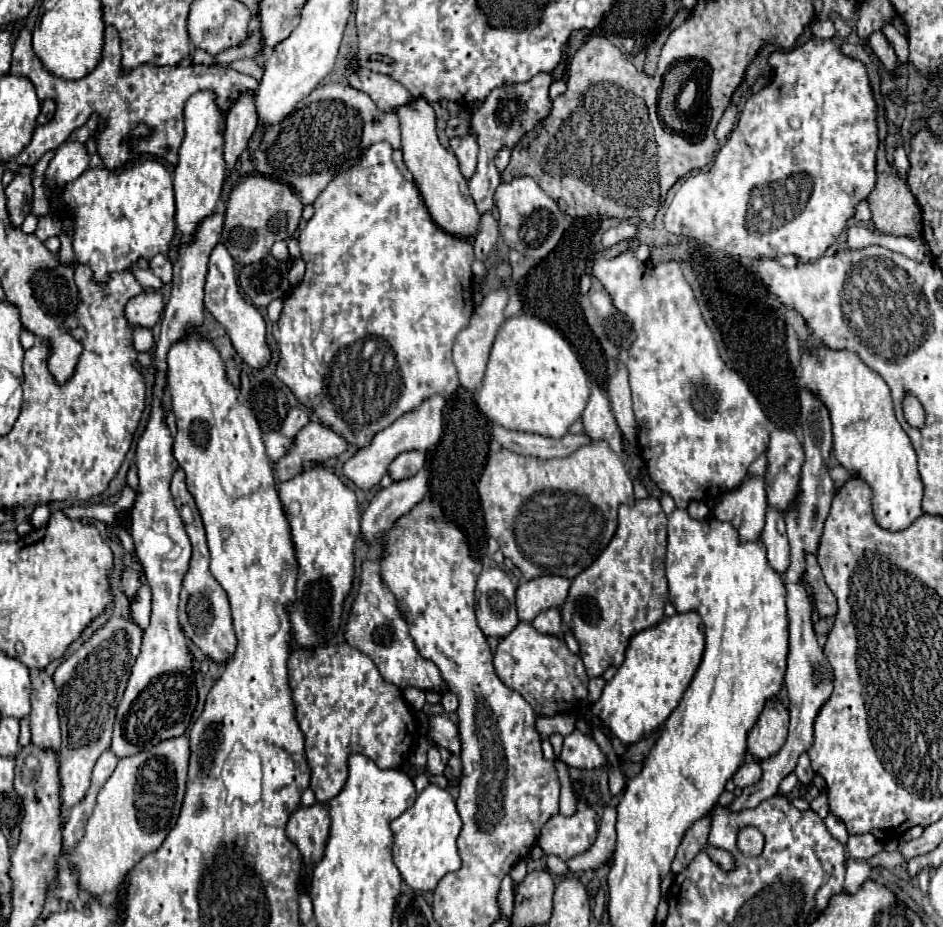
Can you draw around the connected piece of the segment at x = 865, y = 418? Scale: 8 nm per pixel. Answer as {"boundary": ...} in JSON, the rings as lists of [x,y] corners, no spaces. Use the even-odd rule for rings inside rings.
{"boundary":[[[820,346],[814,352],[802,348],[800,388],[816,392],[820,400],[826,404],[826,408],[830,410],[834,456],[852,476],[862,478],[872,488],[874,522],[886,530],[906,530],[916,518],[922,516],[924,486],[916,470],[916,452],[912,450],[912,442],[908,434],[902,430],[902,426],[894,416],[890,388],[886,386],[886,382],[878,374],[874,374],[874,370],[870,370],[864,362],[860,362],[856,354],[850,354],[848,350],[830,350],[828,346]]]}

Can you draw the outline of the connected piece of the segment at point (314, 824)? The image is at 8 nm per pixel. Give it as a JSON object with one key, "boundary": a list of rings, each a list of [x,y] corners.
{"boundary":[[[324,804],[298,808],[286,826],[288,838],[298,846],[306,864],[316,864],[324,856],[330,834],[330,816]]]}

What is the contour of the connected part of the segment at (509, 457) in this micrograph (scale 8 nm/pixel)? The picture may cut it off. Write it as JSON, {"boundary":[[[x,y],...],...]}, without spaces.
{"boundary":[[[592,442],[566,458],[550,460],[522,456],[502,448],[488,456],[478,482],[478,494],[488,534],[498,540],[500,552],[520,568],[524,580],[546,574],[572,580],[606,550],[618,528],[618,506],[634,504],[634,488],[624,462],[610,450],[610,446],[606,446],[606,442]]]}

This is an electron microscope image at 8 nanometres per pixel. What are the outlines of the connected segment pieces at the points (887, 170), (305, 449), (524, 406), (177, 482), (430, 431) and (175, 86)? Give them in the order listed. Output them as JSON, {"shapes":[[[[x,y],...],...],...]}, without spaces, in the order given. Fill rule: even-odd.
{"shapes":[[[[880,142],[878,152],[876,152],[876,186],[868,196],[868,204],[872,210],[872,224],[882,234],[908,236],[908,238],[920,238],[922,236],[922,214],[920,214],[918,202],[910,194],[908,184],[900,176],[896,176],[894,168],[890,166],[890,162],[884,154],[884,142]]],[[[310,422],[304,426],[294,440],[294,450],[276,462],[282,482],[294,478],[306,468],[312,468],[314,462],[326,462],[348,450],[348,442],[338,432],[320,422]]],[[[530,314],[510,318],[502,324],[502,328],[496,334],[494,346],[490,350],[482,386],[478,388],[478,408],[488,416],[490,422],[500,424],[508,430],[562,438],[568,432],[568,426],[582,416],[588,396],[590,396],[588,376],[580,360],[572,352],[570,344],[558,334],[558,330],[554,330],[550,324]]],[[[182,468],[176,470],[172,484],[170,484],[170,492],[174,496],[174,504],[176,506],[184,506],[188,504],[192,508],[194,514],[194,522],[186,524],[186,532],[190,536],[192,542],[192,560],[190,560],[190,570],[184,576],[182,582],[182,590],[180,590],[180,608],[178,608],[178,620],[180,626],[184,628],[186,636],[208,656],[212,658],[216,664],[224,664],[228,662],[234,652],[236,652],[236,634],[232,628],[232,614],[230,614],[230,604],[228,604],[228,596],[224,592],[224,588],[216,582],[216,578],[210,574],[208,570],[208,546],[206,546],[206,536],[204,536],[204,526],[202,526],[202,518],[198,514],[198,508],[194,504],[192,494],[186,488],[186,474]]],[[[432,396],[426,402],[422,402],[422,406],[402,418],[398,418],[394,424],[390,424],[388,428],[384,428],[382,432],[378,432],[368,446],[360,448],[350,460],[344,462],[342,466],[342,476],[346,476],[356,488],[360,490],[370,490],[372,486],[376,486],[380,482],[380,478],[386,474],[390,462],[408,450],[422,450],[426,452],[428,448],[432,448],[434,444],[438,444],[440,436],[442,436],[442,410],[444,410],[446,398],[444,396]]],[[[106,26],[104,30],[104,46],[102,46],[102,58],[96,64],[96,68],[80,78],[80,80],[62,80],[48,70],[42,68],[40,60],[36,58],[32,50],[32,34],[28,30],[22,30],[12,54],[12,74],[28,78],[38,98],[50,98],[56,102],[56,116],[43,126],[37,126],[33,132],[28,146],[22,150],[22,154],[16,158],[18,164],[34,166],[44,152],[56,150],[76,128],[84,126],[92,114],[98,116],[96,126],[96,150],[102,158],[104,168],[114,170],[122,166],[124,162],[132,160],[136,154],[152,154],[172,166],[178,164],[178,150],[184,138],[184,118],[182,110],[186,100],[200,90],[210,90],[216,96],[218,108],[230,108],[238,96],[246,92],[254,92],[258,88],[258,82],[252,76],[244,76],[230,66],[154,66],[154,64],[142,64],[134,68],[128,76],[120,74],[120,38],[118,30],[114,26]],[[144,122],[148,128],[152,128],[152,134],[148,138],[128,138],[128,134]]]]}

